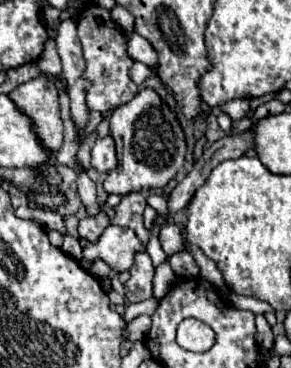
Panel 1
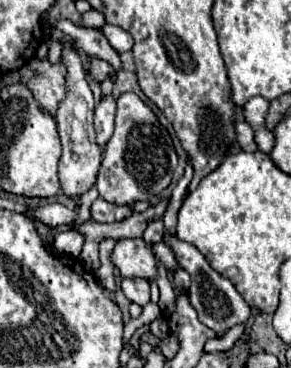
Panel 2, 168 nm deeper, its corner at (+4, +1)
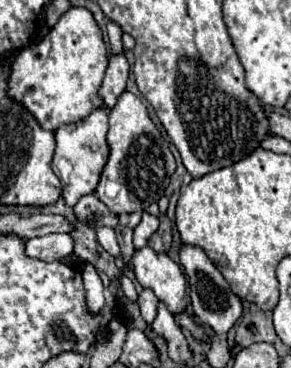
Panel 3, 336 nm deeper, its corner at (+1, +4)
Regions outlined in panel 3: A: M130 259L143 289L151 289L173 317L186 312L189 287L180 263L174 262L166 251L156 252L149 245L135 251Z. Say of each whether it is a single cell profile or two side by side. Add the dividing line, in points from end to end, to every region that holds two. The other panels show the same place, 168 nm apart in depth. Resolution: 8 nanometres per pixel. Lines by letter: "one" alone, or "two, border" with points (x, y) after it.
A: one

